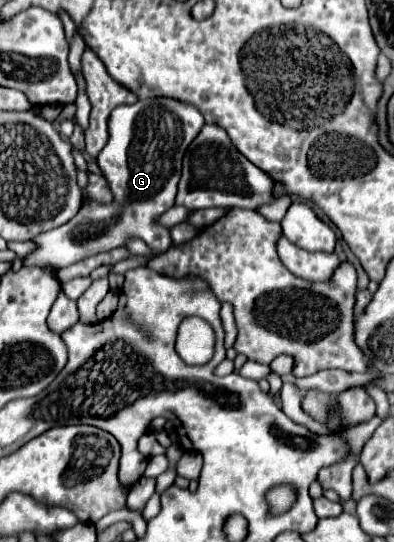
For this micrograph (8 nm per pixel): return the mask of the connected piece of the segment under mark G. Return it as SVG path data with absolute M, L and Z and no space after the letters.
M149 97L143 101L137 101L133 105L119 105L113 109L109 117L109 141L97 155L97 165L103 173L103 177L109 183L109 189L113 193L111 203L99 203L95 199L83 199L81 211L65 225L45 231L33 239L35 249L23 259L23 265L35 265L35 267L51 267L61 269L67 265L73 265L81 259L87 259L89 255L97 255L103 251L111 251L117 247L123 247L129 239L143 239L153 251L163 253L171 245L171 231L169 227L163 227L157 223L157 219L171 209L177 195L177 183L181 179L181 161L185 155L185 149L189 143L197 137L201 127L205 125L201 111L193 107L191 103L181 103L177 99L165 99L165 97Z

